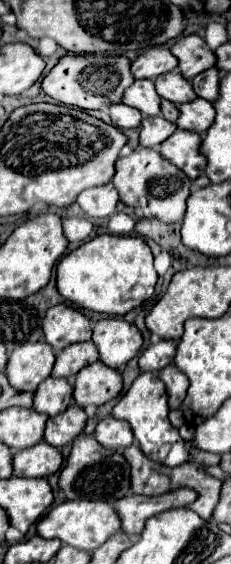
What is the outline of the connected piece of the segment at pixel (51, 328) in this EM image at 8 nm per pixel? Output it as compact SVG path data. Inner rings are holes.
M55 304L47 310L43 318L45 340L55 348L63 350L73 342L85 342L91 338L89 320L75 308L65 304Z

